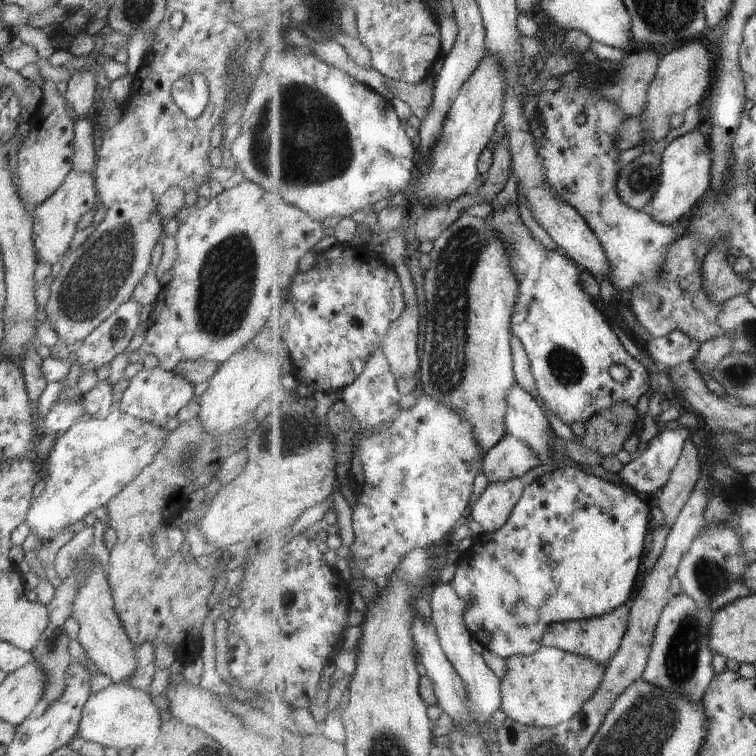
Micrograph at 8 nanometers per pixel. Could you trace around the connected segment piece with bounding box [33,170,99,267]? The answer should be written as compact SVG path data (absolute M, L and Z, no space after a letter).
M72 170L60 188L33 210L33 246L39 262L52 267L68 254L80 219L99 205L96 198L94 175Z

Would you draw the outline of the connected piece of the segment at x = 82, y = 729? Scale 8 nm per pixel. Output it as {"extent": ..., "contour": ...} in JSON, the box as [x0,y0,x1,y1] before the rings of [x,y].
{"extent":[77,683,164,751],"contour":[[[113,683],[100,693],[92,693],[84,704],[77,735],[117,751],[152,749],[160,739],[164,724],[161,710],[156,708],[152,699],[147,691],[128,687],[124,683]]]}

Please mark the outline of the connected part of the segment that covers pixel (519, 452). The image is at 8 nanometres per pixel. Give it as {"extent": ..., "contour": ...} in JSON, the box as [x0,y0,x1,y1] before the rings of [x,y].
{"extent":[482,435,542,483],"contour":[[[508,435],[485,456],[482,471],[490,483],[521,478],[542,464],[541,459],[517,437]]]}

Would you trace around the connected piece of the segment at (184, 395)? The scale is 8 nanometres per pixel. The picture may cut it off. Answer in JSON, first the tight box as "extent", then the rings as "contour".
{"extent":[117,366,195,428],"contour":[[[160,366],[154,369],[143,369],[136,374],[128,384],[124,396],[117,405],[118,410],[138,418],[141,422],[152,424],[156,427],[165,428],[171,418],[178,415],[188,403],[194,398],[195,386],[184,376],[174,371],[164,371]]]}

